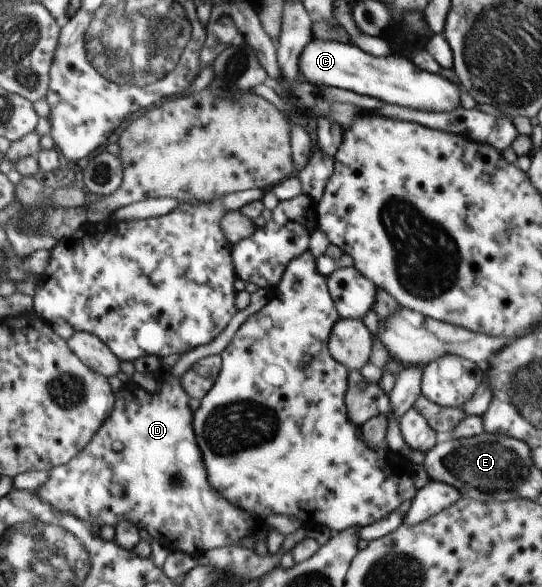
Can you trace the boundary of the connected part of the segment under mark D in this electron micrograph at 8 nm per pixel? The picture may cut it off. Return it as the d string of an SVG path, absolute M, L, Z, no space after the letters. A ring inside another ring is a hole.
M169 374L169 378L163 380L163 382L159 384L160 387L155 392L150 393L137 385L135 381L128 380L115 392L113 410L111 410L109 416L107 416L103 424L99 427L99 430L93 435L91 442L89 442L79 454L76 454L71 461L67 462L67 464L52 468L48 472L47 481L41 485L38 490L35 490L35 494L39 494L45 503L52 504L53 507L59 508L59 510L69 515L76 516L83 522L88 522L90 526L92 526L91 524L99 524L101 527L113 526L115 528L121 521L127 521L133 523L138 530L147 530L151 540L159 541L170 552L181 551L189 556L196 556L196 558L199 558L202 553L206 553L208 550L237 544L244 536L251 535L259 520L252 514L241 510L240 507L236 507L227 500L223 494L215 490L214 487L208 483L203 455L196 441L193 426L194 413L191 412L188 405L190 396L185 392L181 382L181 377Z

